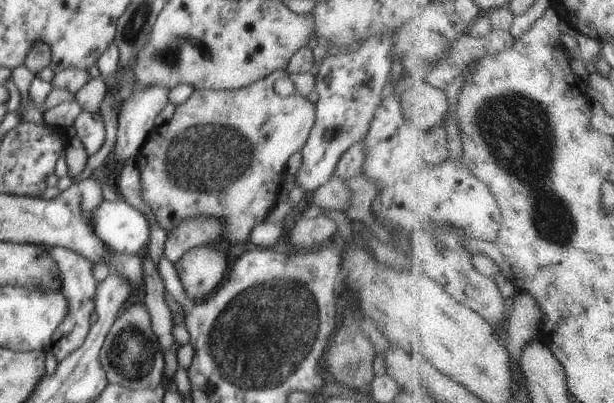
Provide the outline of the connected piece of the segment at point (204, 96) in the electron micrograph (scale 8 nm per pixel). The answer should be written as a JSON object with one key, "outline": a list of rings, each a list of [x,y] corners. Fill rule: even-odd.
{"outline":[[[274,71],[267,77],[263,77],[263,79],[247,87],[233,91],[197,89],[184,103],[176,105],[175,113],[170,121],[154,127],[148,137],[145,138],[140,153],[136,156],[136,164],[140,173],[141,197],[149,205],[149,209],[155,215],[155,219],[159,221],[159,227],[165,233],[171,233],[173,227],[179,223],[179,219],[184,219],[185,217],[215,217],[215,219],[223,221],[223,239],[225,241],[229,241],[229,243],[245,243],[249,239],[249,233],[253,231],[253,227],[265,222],[267,214],[278,202],[278,192],[283,187],[282,180],[287,172],[289,158],[294,153],[299,152],[305,145],[316,119],[316,104],[309,101],[309,99],[298,93],[282,96],[275,92],[275,81],[282,79],[286,74],[286,71]]]}

